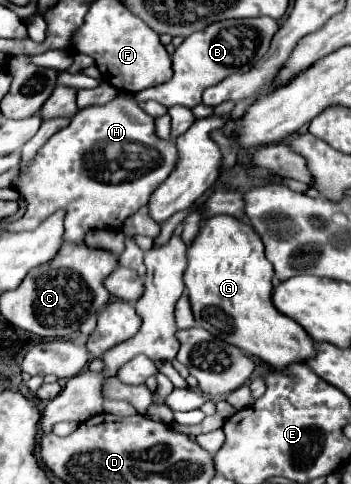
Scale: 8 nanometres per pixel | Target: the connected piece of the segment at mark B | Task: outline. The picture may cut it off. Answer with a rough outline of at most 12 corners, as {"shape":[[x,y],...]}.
{"shape":[[274,19],[218,21],[172,53],[174,77],[140,101],[202,103],[262,59]]}

